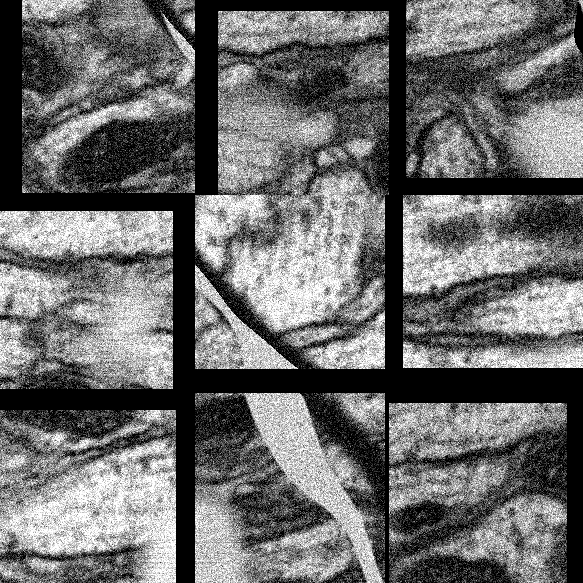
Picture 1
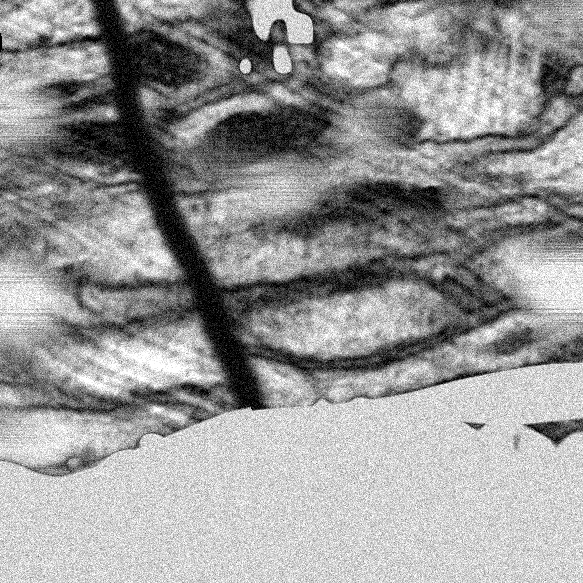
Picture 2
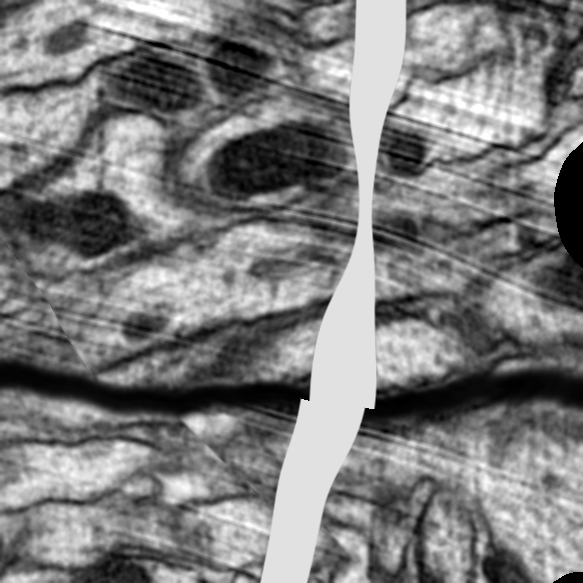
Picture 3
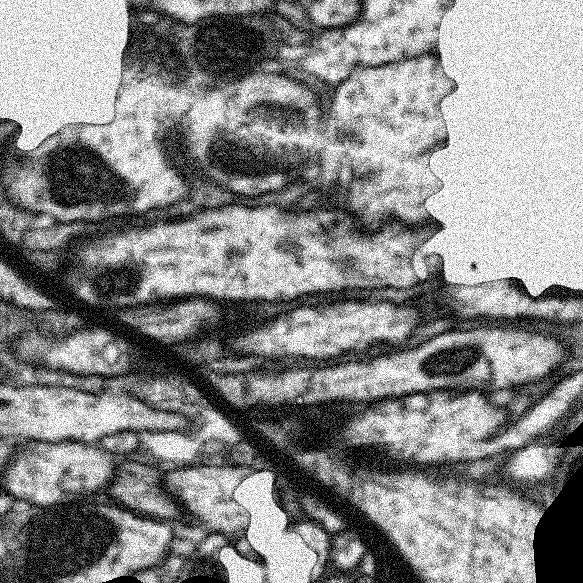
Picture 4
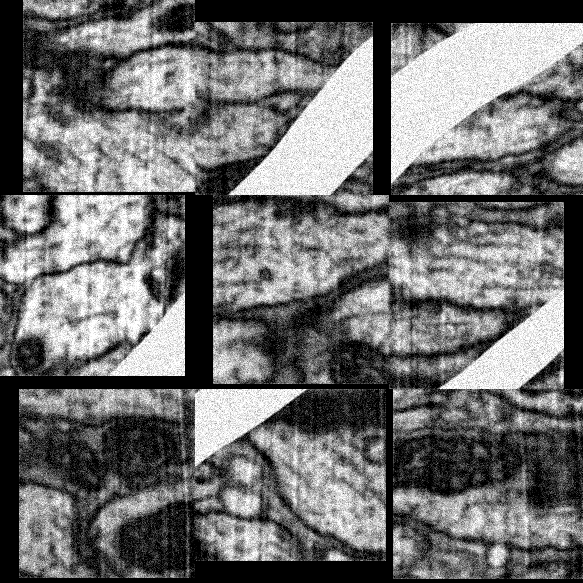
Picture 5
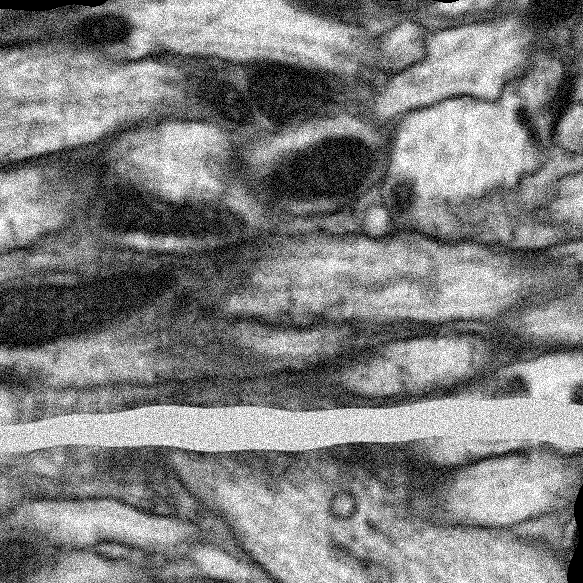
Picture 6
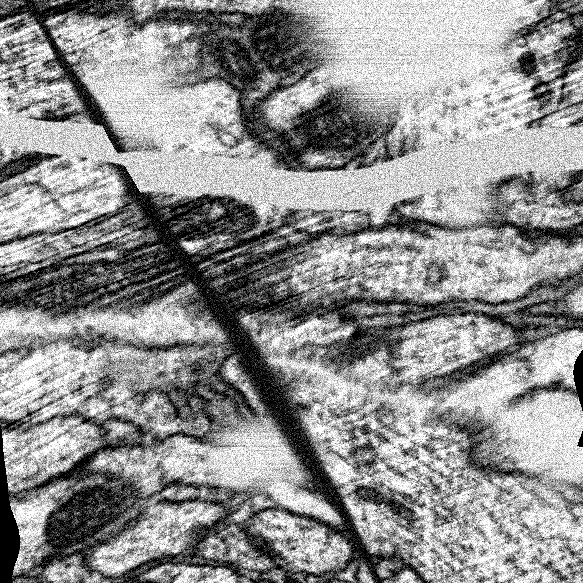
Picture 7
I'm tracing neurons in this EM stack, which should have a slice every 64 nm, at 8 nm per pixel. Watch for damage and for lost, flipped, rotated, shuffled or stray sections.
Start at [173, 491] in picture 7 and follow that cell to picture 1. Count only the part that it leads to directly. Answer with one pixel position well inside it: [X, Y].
[79, 313]

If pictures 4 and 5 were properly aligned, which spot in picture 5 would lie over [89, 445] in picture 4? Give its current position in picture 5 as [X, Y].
[249, 105]

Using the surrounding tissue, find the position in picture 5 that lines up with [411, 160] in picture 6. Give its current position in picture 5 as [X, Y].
[40, 325]

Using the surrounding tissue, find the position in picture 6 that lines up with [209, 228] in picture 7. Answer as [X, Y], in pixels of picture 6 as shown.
[202, 231]

